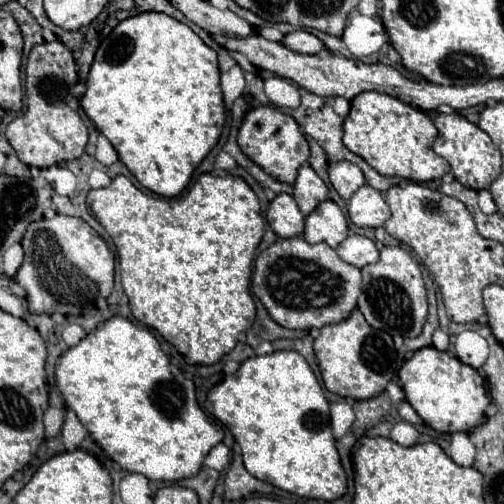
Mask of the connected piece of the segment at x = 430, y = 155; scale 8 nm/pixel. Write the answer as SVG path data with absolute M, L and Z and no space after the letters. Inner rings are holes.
M378 91L358 93L350 101L350 113L344 121L344 145L352 153L360 155L382 175L396 175L416 183L442 179L450 171L448 161L432 151L436 135L438 131L424 111Z

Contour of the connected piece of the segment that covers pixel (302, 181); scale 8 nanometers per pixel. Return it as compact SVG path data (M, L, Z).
M304 163L300 169L298 169L298 177L296 177L296 183L294 183L294 199L300 207L300 211L304 215L312 213L312 209L324 201L328 197L328 187L326 183L316 175L316 171Z

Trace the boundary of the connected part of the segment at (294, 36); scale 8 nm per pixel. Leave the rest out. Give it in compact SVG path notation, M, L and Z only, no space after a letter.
M308 31L288 33L286 39L284 39L284 45L288 49L296 51L296 53L310 53L310 55L318 55L318 53L322 53L326 49L324 43L316 35L308 33Z

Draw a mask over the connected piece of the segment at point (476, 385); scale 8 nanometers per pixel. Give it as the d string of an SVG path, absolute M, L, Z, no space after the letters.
M436 347L418 349L398 371L406 401L416 409L416 413L436 431L454 433L474 429L486 413L490 403L484 379L476 369L464 365L450 351L438 351Z

